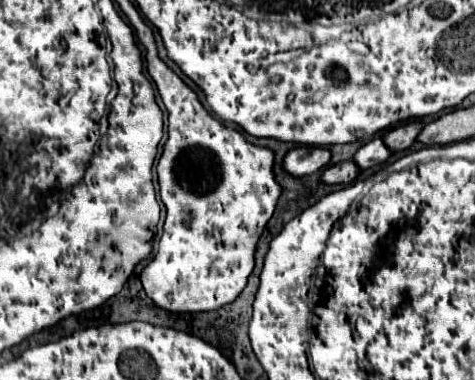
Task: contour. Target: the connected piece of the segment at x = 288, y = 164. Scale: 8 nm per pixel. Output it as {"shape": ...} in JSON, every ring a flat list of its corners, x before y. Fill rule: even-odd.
{"shape":[[295,147,287,153,283,167,295,177,305,177,311,173,317,173,319,169,327,167,331,161,331,151,325,147]]}

